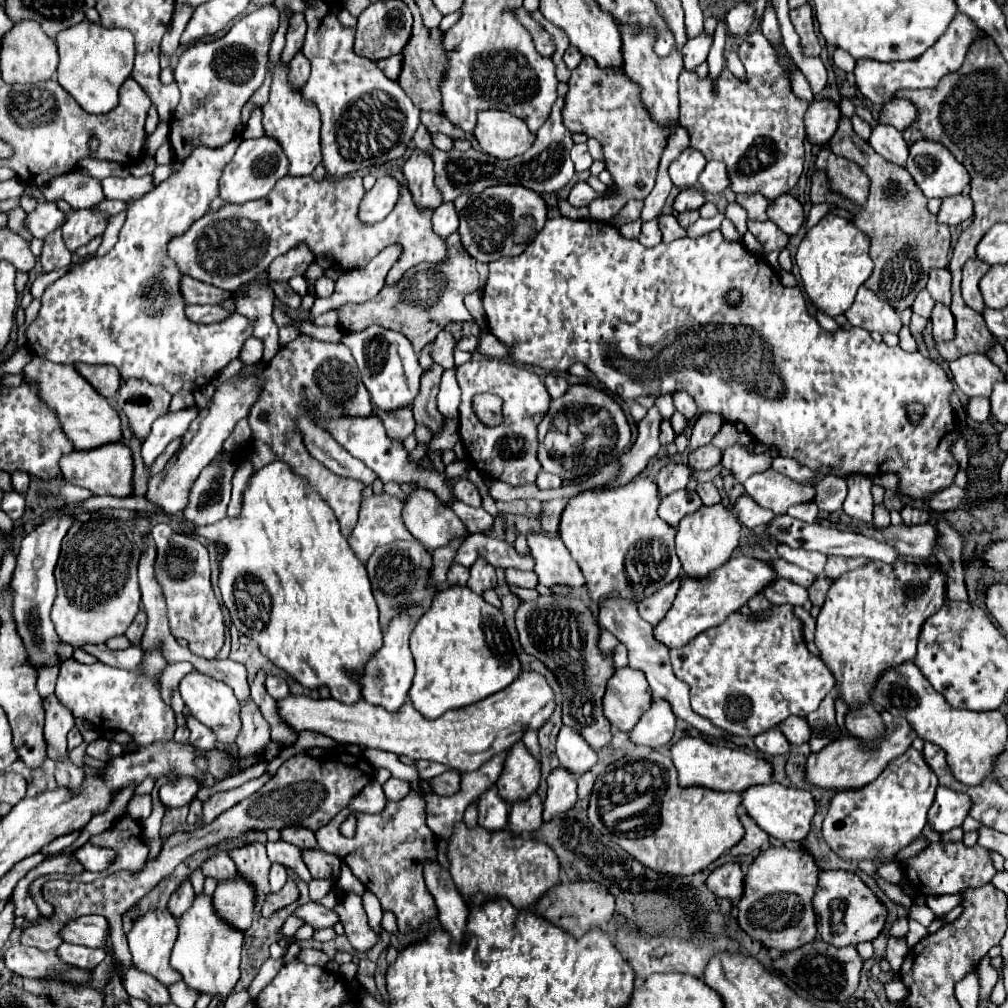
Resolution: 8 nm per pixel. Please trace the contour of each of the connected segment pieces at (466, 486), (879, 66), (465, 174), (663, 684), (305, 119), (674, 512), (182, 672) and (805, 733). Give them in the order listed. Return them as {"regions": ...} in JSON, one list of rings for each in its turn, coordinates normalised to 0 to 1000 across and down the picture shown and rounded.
{"regions":[[[[454,477],[450,481],[450,493],[466,503],[478,503],[478,491],[476,491],[474,483],[466,477]]],[[[948,13],[948,17],[944,19],[944,23],[940,25],[940,29],[937,31],[937,35],[921,49],[917,51],[911,59],[903,59],[903,61],[867,61],[867,59],[851,59],[849,61],[849,86],[855,90],[857,96],[861,96],[867,102],[879,102],[887,96],[887,92],[891,88],[925,88],[927,84],[931,84],[931,80],[944,70],[950,70],[956,55],[960,51],[960,45],[964,41],[968,41],[970,37],[974,37],[972,29],[954,13]]],[[[552,98],[548,106],[548,114],[544,120],[534,128],[530,144],[520,152],[510,158],[492,158],[486,156],[478,150],[464,148],[464,150],[454,150],[452,146],[446,150],[437,150],[429,144],[427,132],[421,124],[415,126],[411,132],[411,142],[415,148],[425,152],[431,160],[431,172],[433,172],[433,186],[438,191],[438,199],[450,199],[452,195],[466,191],[478,191],[482,186],[488,184],[520,184],[522,188],[528,188],[532,191],[552,191],[554,188],[562,186],[565,178],[569,176],[569,162],[565,158],[565,148],[567,148],[567,134],[558,122],[558,106],[560,98]]],[[[601,596],[601,600],[595,602],[595,610],[593,610],[593,618],[597,624],[605,626],[615,638],[621,640],[623,644],[623,654],[625,654],[625,662],[629,664],[637,664],[641,668],[641,674],[647,682],[649,691],[659,693],[665,697],[667,705],[671,711],[679,713],[681,717],[685,717],[687,721],[690,721],[694,727],[708,731],[708,733],[720,733],[724,731],[724,727],[720,727],[718,723],[706,719],[706,715],[702,715],[700,711],[688,707],[685,703],[685,691],[683,691],[683,680],[675,674],[671,674],[671,670],[667,668],[665,662],[665,654],[663,654],[663,642],[657,640],[655,636],[651,636],[649,632],[649,622],[645,618],[641,618],[639,614],[635,614],[633,604],[629,600],[621,600],[621,596]]],[[[274,63],[270,74],[270,90],[268,100],[260,106],[262,130],[264,136],[274,138],[280,144],[282,154],[286,156],[286,174],[288,176],[304,176],[312,170],[312,166],[319,160],[317,156],[317,114],[312,108],[312,102],[304,100],[296,90],[286,84],[286,68]]],[[[679,485],[677,489],[667,489],[665,493],[659,493],[653,503],[653,511],[667,523],[673,523],[677,513],[690,509],[694,503],[696,503],[694,493]]],[[[179,656],[179,658],[167,658],[161,668],[157,670],[155,678],[157,678],[157,684],[159,684],[159,689],[161,689],[161,695],[165,699],[171,697],[171,688],[177,686],[177,680],[179,676],[188,668],[190,658],[185,658],[185,656]]],[[[782,711],[772,721],[786,739],[796,739],[804,735],[804,719],[796,711]]]]}

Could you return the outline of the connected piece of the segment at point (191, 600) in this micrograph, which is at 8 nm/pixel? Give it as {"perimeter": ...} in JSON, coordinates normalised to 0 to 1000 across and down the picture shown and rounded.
{"perimeter":[[[157,519],[151,523],[151,535],[155,539],[155,576],[161,582],[165,594],[169,626],[175,634],[185,634],[187,644],[202,654],[212,654],[222,640],[222,614],[218,598],[208,580],[208,555],[206,545],[181,529],[177,529],[169,519]]]}

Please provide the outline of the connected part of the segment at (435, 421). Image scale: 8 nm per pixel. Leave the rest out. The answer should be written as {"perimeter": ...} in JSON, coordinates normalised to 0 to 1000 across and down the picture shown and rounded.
{"perimeter":[[[429,360],[429,364],[425,368],[421,368],[419,384],[417,384],[417,390],[409,404],[413,420],[423,422],[429,430],[435,430],[440,424],[440,416],[442,416],[433,404],[433,392],[435,392],[435,382],[437,382],[438,370],[440,370],[440,364],[435,360]]]}

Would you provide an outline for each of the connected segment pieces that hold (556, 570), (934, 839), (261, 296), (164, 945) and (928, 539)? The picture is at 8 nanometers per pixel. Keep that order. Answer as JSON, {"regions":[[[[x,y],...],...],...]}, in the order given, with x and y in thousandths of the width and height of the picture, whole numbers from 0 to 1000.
{"regions":[[[[524,531],[524,541],[532,555],[530,566],[534,568],[538,580],[542,582],[560,580],[565,584],[573,584],[579,580],[577,566],[565,553],[565,547],[562,545],[556,533]]],[[[921,817],[915,825],[916,830],[922,834],[921,842],[909,848],[899,856],[899,870],[903,876],[903,882],[907,882],[909,888],[946,888],[960,880],[974,880],[982,876],[982,872],[988,868],[988,862],[984,858],[984,852],[980,848],[980,842],[966,838],[958,840],[956,836],[933,836],[932,826],[925,824]]],[[[248,283],[240,287],[242,293],[234,297],[234,309],[250,319],[251,333],[261,339],[260,356],[267,359],[277,348],[277,325],[270,315],[272,289],[266,283]]],[[[147,904],[143,910],[139,910],[133,916],[131,924],[127,926],[131,957],[141,965],[151,967],[165,979],[179,973],[181,969],[177,969],[177,965],[173,965],[173,961],[169,961],[169,955],[167,955],[171,939],[175,936],[175,930],[177,930],[177,914],[167,904]]],[[[925,519],[917,521],[893,521],[893,523],[879,523],[879,525],[867,525],[867,523],[851,523],[849,527],[867,533],[875,539],[881,539],[887,543],[887,547],[895,553],[909,553],[909,555],[921,555],[927,551],[931,525]]]]}

